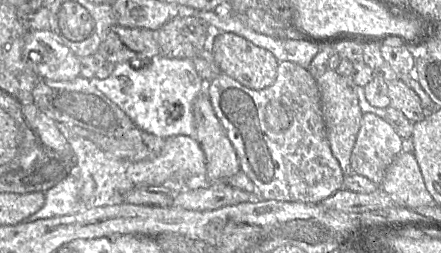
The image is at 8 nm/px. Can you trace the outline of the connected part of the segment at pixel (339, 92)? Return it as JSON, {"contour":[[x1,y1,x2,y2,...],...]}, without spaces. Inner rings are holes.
{"contour":[[328,69,317,79,321,97,321,110,326,128,327,138,333,156,340,164,344,175,351,174,351,152,361,126,363,112,359,106,356,85,350,77,344,78,335,70]]}

